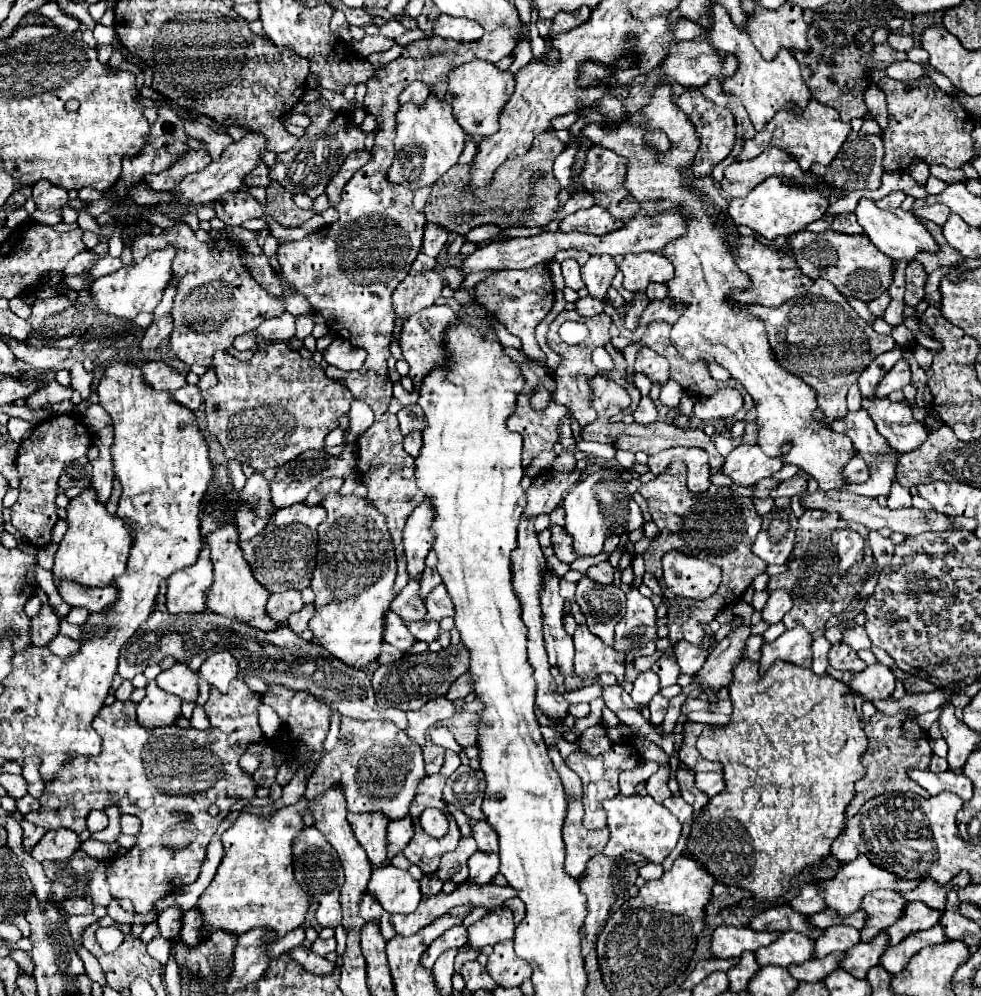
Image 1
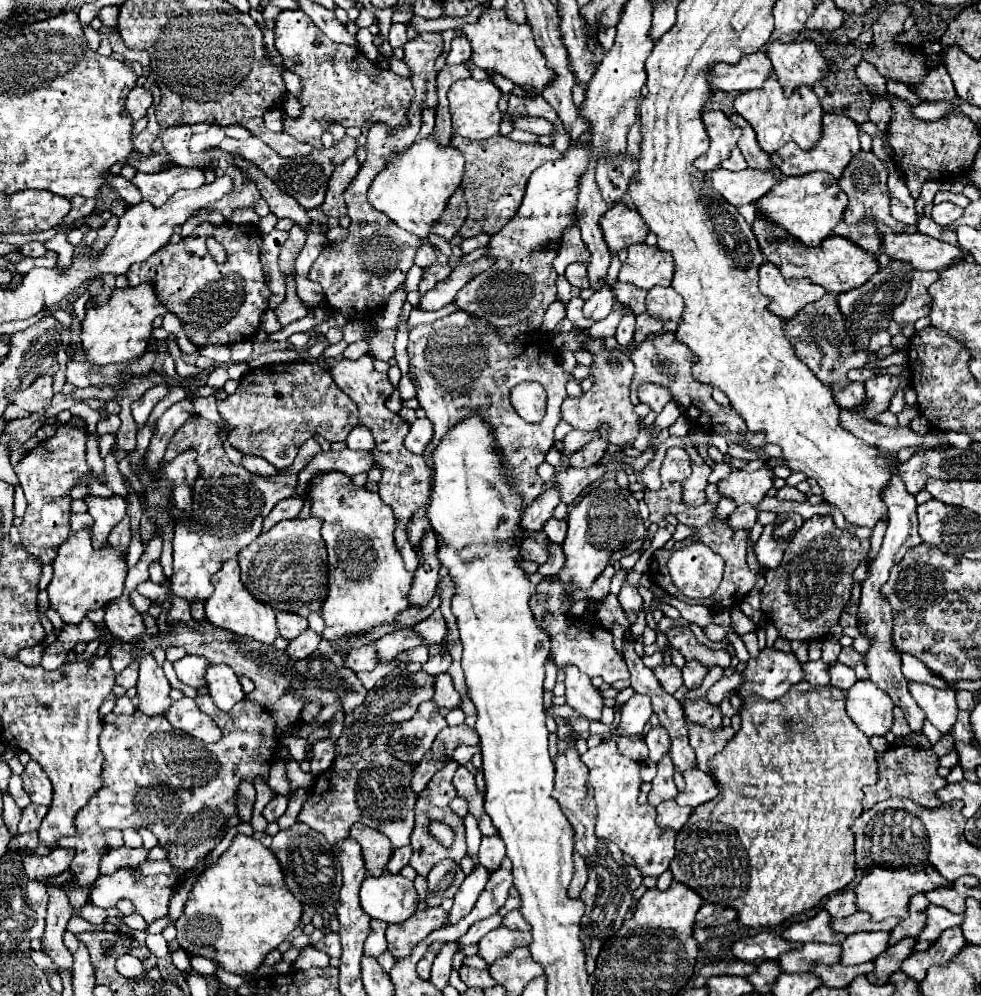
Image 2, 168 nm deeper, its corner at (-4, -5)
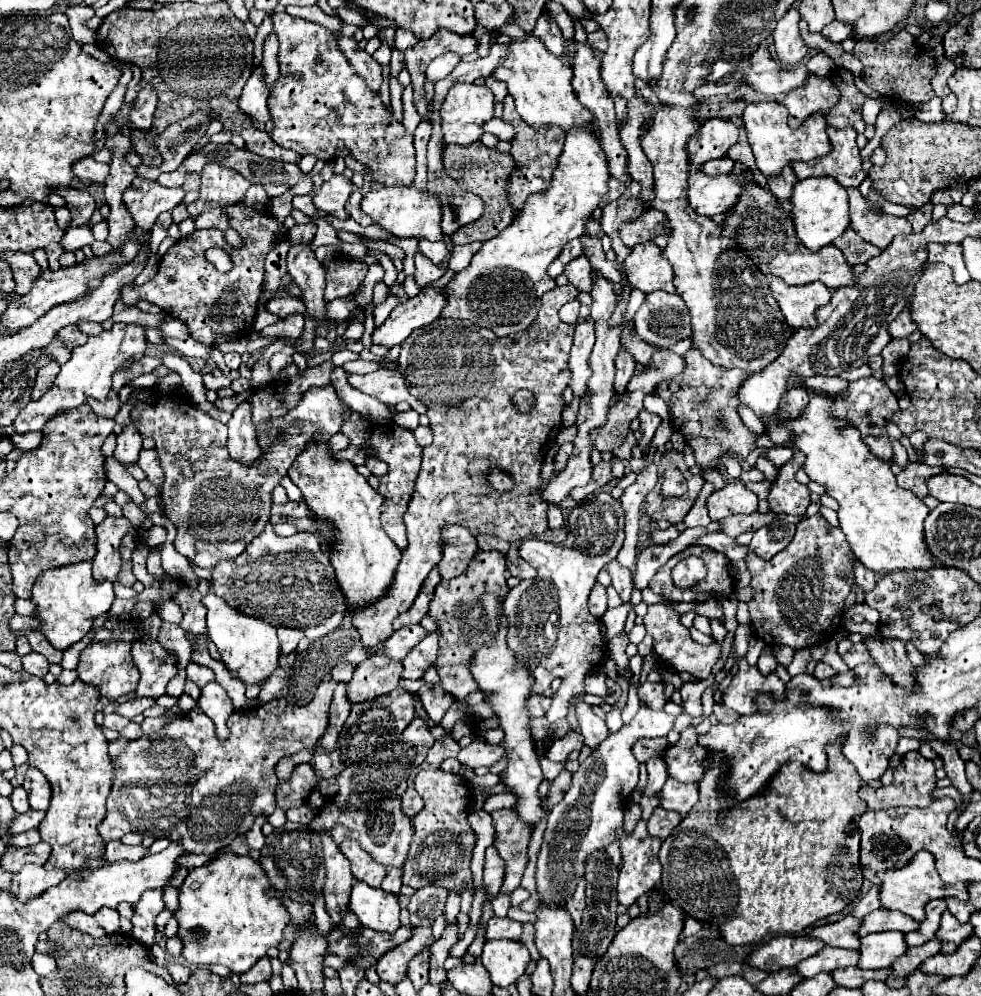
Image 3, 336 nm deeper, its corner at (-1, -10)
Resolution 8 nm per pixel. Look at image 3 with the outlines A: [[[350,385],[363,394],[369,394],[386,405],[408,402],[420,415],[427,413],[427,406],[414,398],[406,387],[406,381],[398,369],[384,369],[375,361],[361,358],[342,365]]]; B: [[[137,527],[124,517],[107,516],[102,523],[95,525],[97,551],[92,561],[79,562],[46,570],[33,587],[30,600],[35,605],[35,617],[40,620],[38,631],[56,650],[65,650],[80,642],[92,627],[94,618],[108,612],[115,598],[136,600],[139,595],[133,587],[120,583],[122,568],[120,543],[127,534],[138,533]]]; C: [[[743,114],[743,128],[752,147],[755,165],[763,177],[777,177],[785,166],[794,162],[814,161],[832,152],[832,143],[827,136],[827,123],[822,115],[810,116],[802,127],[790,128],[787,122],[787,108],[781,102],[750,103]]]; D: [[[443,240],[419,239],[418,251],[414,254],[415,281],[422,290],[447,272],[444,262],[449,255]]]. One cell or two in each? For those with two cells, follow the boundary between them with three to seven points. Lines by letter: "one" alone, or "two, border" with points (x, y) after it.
A: two, border (381, 368), (364, 374), (347, 373)
B: two, border (91, 561), (90, 572), (92, 578), (98, 583), (108, 581), (112, 585), (115, 597)
C: one
D: two, border (418, 251), (423, 253), (434, 264), (443, 266)

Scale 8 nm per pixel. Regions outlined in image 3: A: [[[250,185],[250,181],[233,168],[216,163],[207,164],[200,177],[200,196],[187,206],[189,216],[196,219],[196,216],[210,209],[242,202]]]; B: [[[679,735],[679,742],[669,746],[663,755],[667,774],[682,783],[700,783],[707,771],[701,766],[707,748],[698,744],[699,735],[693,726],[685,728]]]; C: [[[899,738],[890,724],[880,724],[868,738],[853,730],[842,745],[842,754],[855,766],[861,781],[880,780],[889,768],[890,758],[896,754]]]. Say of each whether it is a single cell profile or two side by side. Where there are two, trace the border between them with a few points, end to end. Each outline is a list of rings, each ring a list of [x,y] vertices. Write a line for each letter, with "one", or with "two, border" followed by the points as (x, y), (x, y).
A: one
B: one
C: one

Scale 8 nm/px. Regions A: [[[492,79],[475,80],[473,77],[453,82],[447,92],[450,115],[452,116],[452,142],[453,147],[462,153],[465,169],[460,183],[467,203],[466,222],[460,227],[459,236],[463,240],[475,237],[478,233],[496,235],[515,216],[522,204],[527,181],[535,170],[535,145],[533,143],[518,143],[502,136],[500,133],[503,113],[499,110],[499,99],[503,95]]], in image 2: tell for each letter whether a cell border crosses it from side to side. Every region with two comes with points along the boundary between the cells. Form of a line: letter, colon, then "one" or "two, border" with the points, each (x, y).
A: two, border (500, 133), (479, 140), (467, 138), (459, 134), (453, 135)

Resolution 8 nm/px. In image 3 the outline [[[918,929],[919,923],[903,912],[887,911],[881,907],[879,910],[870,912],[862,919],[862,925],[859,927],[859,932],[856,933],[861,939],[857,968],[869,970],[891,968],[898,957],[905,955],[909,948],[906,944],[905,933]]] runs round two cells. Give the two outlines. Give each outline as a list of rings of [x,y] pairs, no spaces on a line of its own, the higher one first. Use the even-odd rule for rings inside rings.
[[[879,908],[870,912],[862,919],[862,925],[859,932],[856,933],[861,939],[868,934],[886,931],[913,932],[919,929],[919,923],[911,919],[907,914],[899,911],[887,911],[885,908]]]
[[[886,931],[868,934],[861,938],[857,968],[869,970],[891,968],[898,957],[905,955],[908,948],[905,932]]]

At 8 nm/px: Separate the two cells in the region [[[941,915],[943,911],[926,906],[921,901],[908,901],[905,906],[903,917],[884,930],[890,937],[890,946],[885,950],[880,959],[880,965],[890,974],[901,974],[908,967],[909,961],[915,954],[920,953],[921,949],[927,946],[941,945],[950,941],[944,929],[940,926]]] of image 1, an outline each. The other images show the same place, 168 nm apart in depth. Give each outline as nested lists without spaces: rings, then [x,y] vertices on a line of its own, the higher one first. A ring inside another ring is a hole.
[[[908,901],[903,917],[884,932],[889,934],[890,945],[896,946],[913,933],[922,933],[924,930],[932,929],[932,926],[940,923],[941,915],[943,911],[926,906],[924,902]]]
[[[938,923],[932,926],[932,929],[909,935],[896,946],[888,946],[888,949],[881,956],[880,965],[885,970],[888,970],[890,974],[901,974],[908,967],[911,958],[920,953],[921,949],[927,948],[927,946],[945,944],[949,941],[950,938]]]

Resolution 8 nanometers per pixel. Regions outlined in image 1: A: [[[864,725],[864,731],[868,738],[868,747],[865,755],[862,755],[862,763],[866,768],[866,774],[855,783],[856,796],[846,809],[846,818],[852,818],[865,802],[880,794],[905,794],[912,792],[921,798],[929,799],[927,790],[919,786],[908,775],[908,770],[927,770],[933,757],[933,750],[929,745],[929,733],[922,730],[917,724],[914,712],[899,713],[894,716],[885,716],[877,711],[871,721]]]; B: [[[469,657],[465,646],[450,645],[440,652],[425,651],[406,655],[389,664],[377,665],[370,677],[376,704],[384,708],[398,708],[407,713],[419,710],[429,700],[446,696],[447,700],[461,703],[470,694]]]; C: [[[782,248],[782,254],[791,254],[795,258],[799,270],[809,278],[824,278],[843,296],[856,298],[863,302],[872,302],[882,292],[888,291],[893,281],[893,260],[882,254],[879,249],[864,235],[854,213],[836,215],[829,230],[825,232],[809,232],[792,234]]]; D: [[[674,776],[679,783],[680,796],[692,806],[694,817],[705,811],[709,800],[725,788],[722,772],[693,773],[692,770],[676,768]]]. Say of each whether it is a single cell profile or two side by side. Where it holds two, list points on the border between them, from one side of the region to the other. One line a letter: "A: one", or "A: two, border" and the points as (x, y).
A: one
B: two, border (467, 672), (459, 675), (448, 686), (444, 695)
C: two, border (829, 229), (842, 233), (863, 235)
D: two, border (694, 773), (694, 784), (710, 798)

